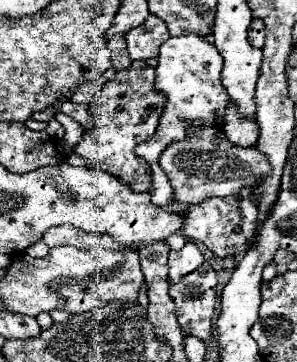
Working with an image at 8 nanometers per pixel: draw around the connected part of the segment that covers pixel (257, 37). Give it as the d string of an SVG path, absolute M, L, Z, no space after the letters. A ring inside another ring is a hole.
M254 19L252 25L250 25L248 39L250 39L250 43L252 43L254 47L262 47L262 45L264 45L264 29L262 29L262 27L264 27L264 25L262 25L258 19Z

